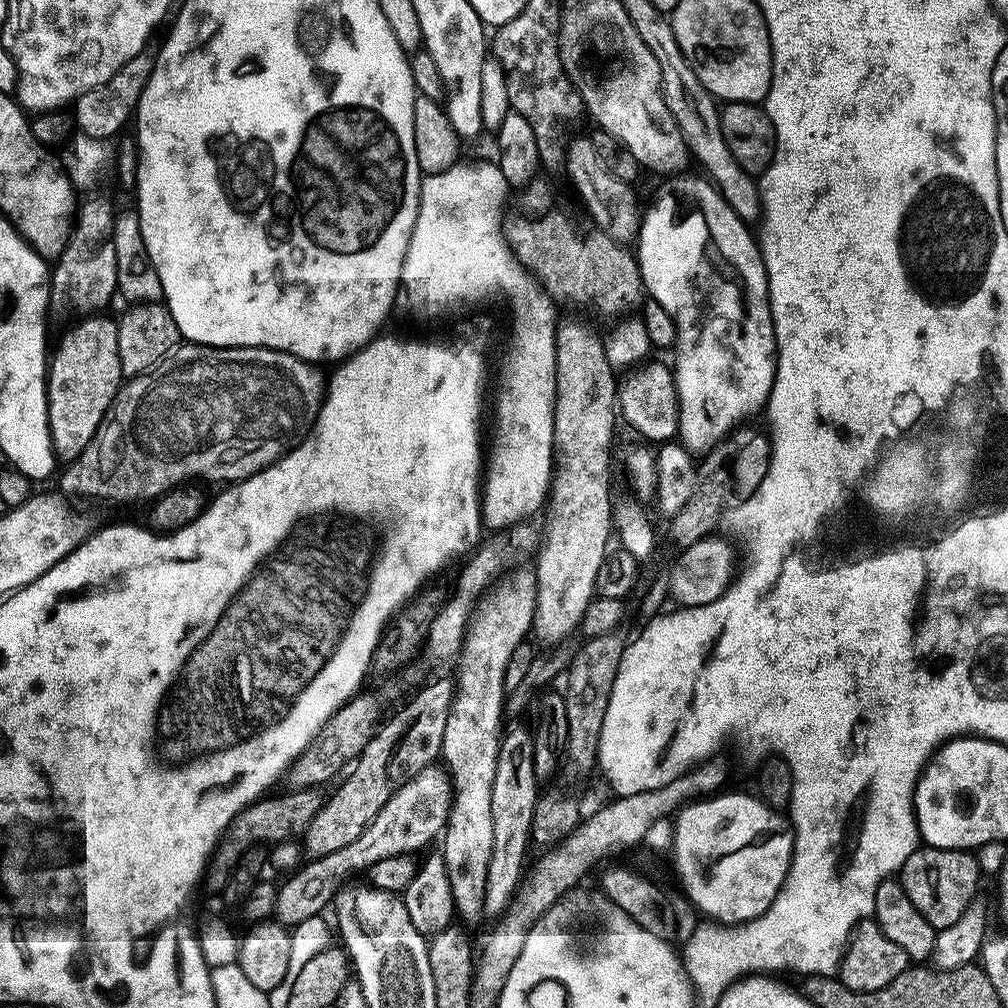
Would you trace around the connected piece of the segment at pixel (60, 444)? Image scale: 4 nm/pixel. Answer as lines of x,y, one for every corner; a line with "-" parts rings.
88,314
80,320
64,337
60,340
60,345
55,345
54,351
50,356
50,363
48,365
48,429
52,435
52,448
56,452
57,457
61,461
71,462
77,460
82,454
82,450
86,450
86,446
90,442
90,438
94,438
94,430
98,430
98,426
102,422
102,418
113,406
113,401
116,398
117,392
122,387
122,373
120,371
120,359
118,358
118,330
116,329
117,321
111,320
110,317
104,316
108,314

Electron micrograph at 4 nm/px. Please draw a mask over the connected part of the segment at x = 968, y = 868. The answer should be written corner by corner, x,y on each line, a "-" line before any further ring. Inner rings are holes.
917,846
906,858
898,873
904,893
918,906
922,918
936,929
954,926
977,899
976,887
982,881
980,864
971,851
963,848
929,848
-
976,896
976,897
975,897

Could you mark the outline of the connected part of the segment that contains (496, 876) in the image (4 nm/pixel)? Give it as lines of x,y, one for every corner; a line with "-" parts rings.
526,741
506,755
504,763
495,773
494,790
491,792
491,817
494,819
494,847
490,866
487,867
487,884
483,915
501,917
512,901
522,882
524,860
535,824
533,814
540,797
539,785
534,774
533,746

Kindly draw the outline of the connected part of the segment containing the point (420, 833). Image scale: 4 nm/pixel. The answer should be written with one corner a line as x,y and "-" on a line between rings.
436,764
428,766
395,792
379,814
371,821
367,830
352,844
326,856
307,861
300,869
287,877
285,879
287,881
277,889
276,893
274,916
277,923
283,924
287,928
293,928
300,922
319,915
324,910
322,908
327,907
328,900
325,896
304,894
303,888
308,888
310,882
336,886
343,876
352,873
353,870
362,868
368,870
375,867
378,861
415,853
414,850
424,847
435,837
437,839
445,826
438,821
426,822
426,818
420,818
420,822
418,822
418,800
420,800
420,806
424,808
426,802
430,802
430,800
432,800
432,806
438,804
440,794
454,794
449,773
443,767
440,767
441,769
438,767
440,766

